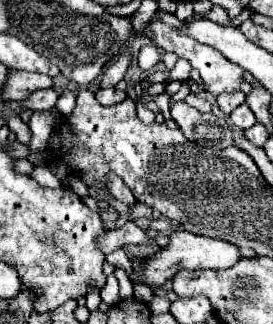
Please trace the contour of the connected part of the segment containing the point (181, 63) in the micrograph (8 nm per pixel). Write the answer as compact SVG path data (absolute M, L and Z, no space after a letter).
M179 58L179 60L177 60L177 64L171 68L171 72L169 72L169 80L165 80L165 84L169 84L171 80L181 80L181 82L189 80L191 70L193 70L193 68L189 66L189 60Z

